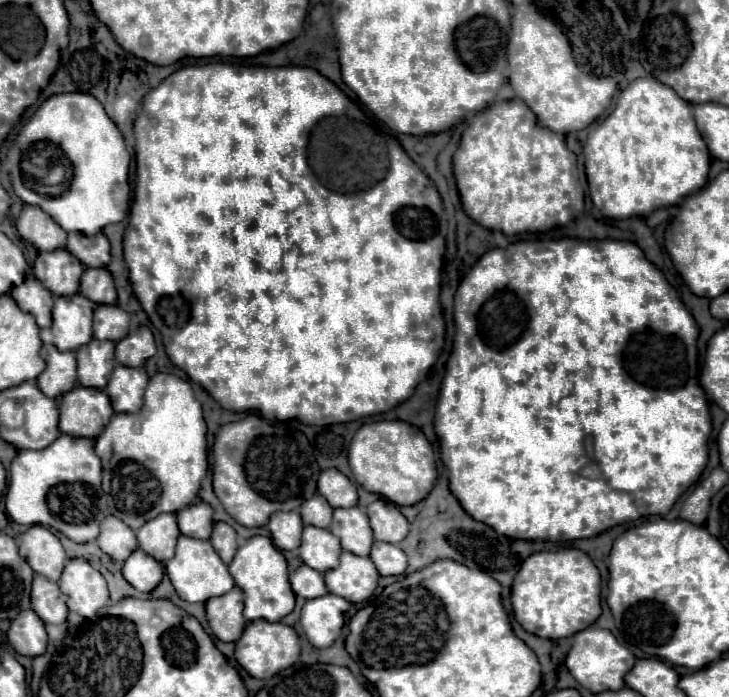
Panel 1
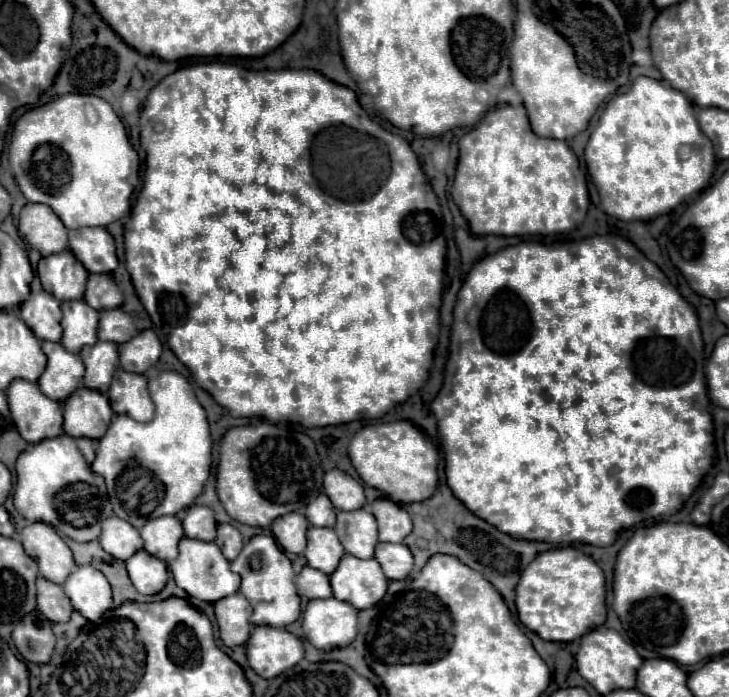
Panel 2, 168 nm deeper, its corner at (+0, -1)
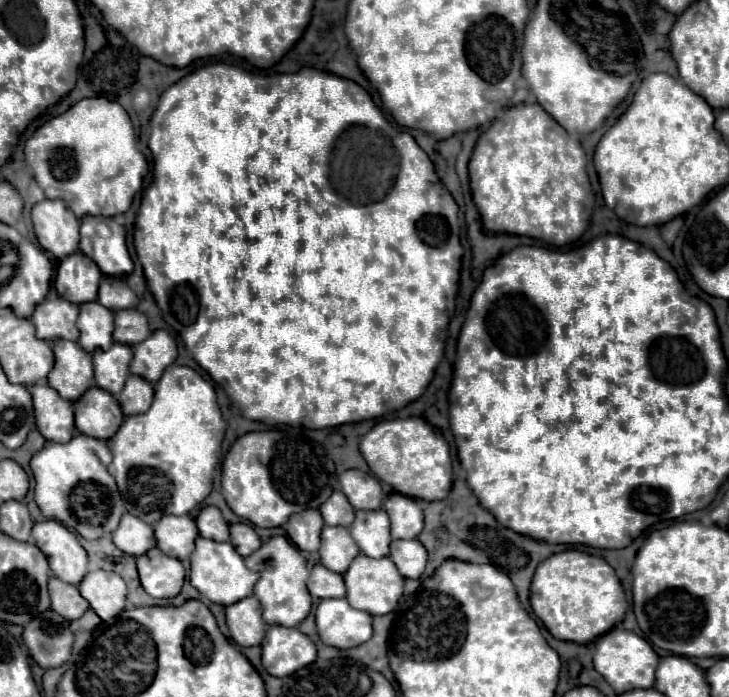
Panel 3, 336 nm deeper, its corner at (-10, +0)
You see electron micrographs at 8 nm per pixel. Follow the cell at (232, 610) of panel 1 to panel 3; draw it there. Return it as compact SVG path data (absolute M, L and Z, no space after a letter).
M250 595L234 605L228 605L226 607L226 625L230 629L230 637L240 647L260 645L260 641L266 633L260 601L254 595Z

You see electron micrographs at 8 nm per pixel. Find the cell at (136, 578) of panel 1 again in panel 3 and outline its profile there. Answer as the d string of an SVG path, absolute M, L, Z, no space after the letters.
M158 547L138 557L138 573L146 593L158 599L176 597L184 583L182 563L174 557L166 557Z

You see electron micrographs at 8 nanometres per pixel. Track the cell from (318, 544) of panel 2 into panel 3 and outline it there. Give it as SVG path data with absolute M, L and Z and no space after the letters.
M328 527L322 529L322 545L320 545L320 561L326 569L334 573L346 573L350 561L360 553L356 541L350 537L344 527Z

